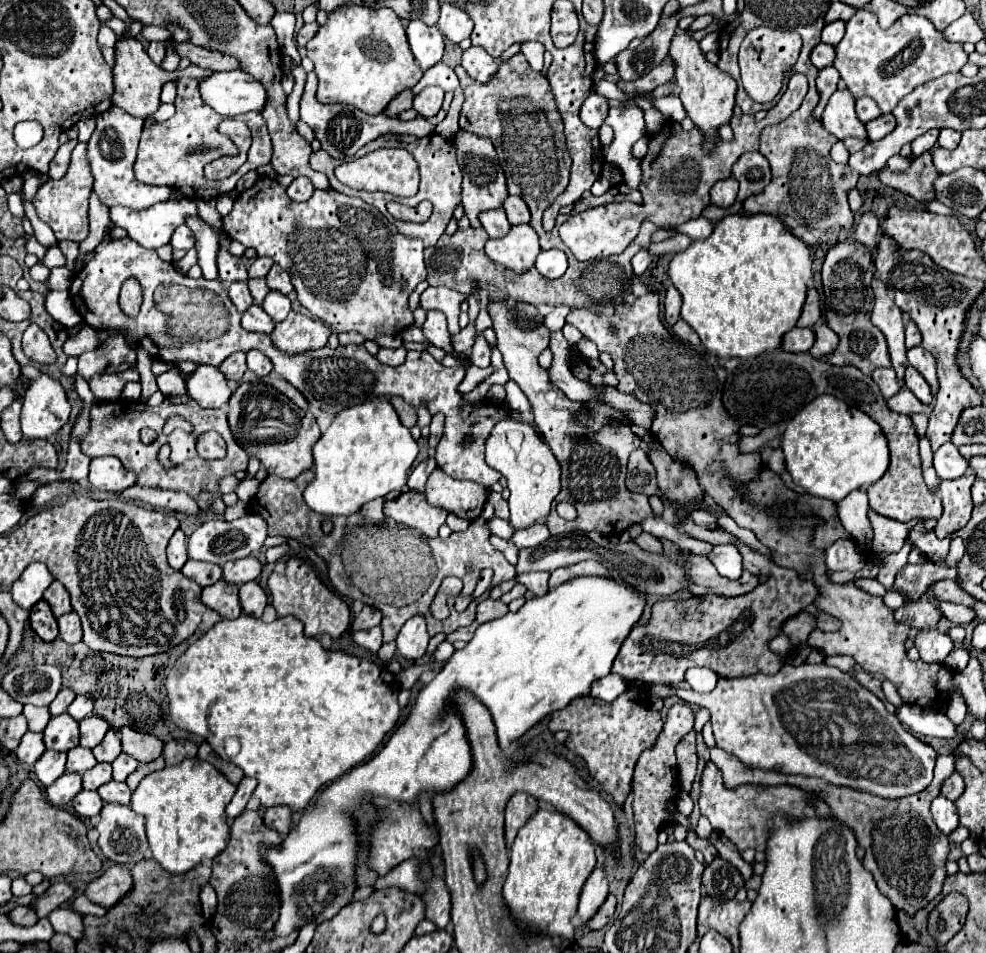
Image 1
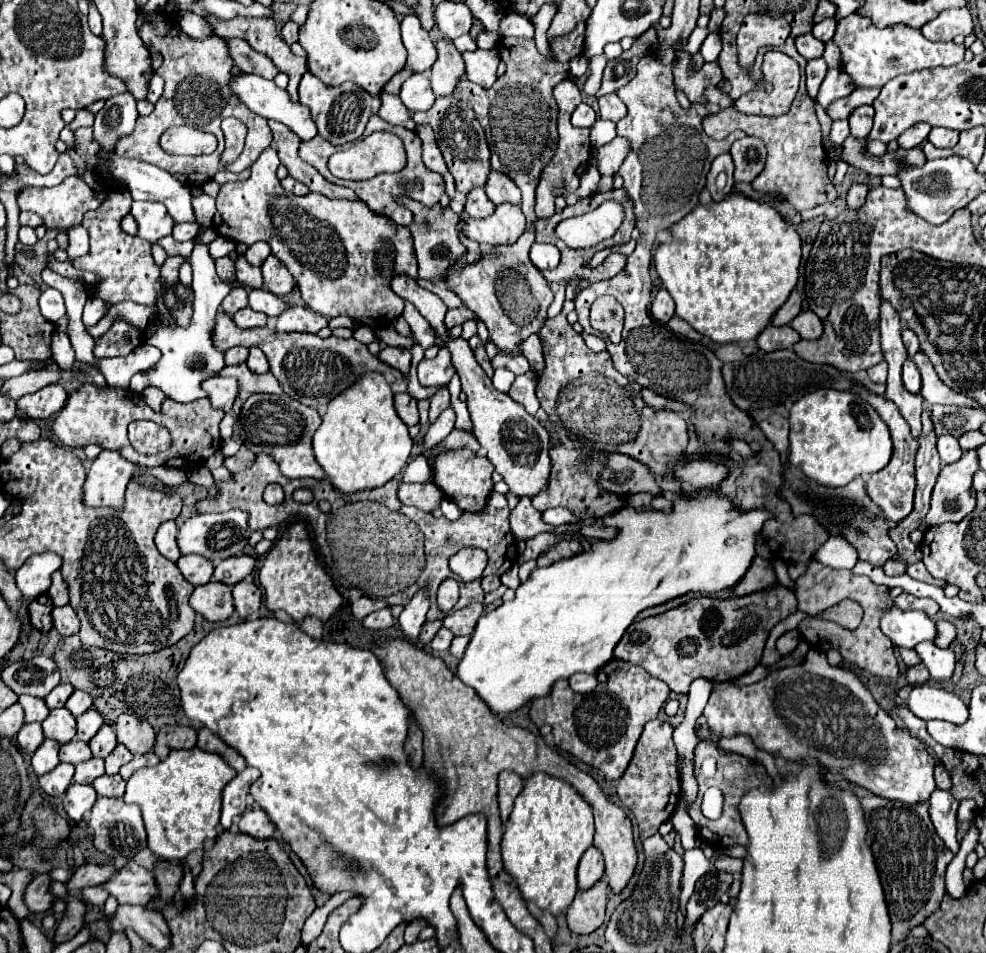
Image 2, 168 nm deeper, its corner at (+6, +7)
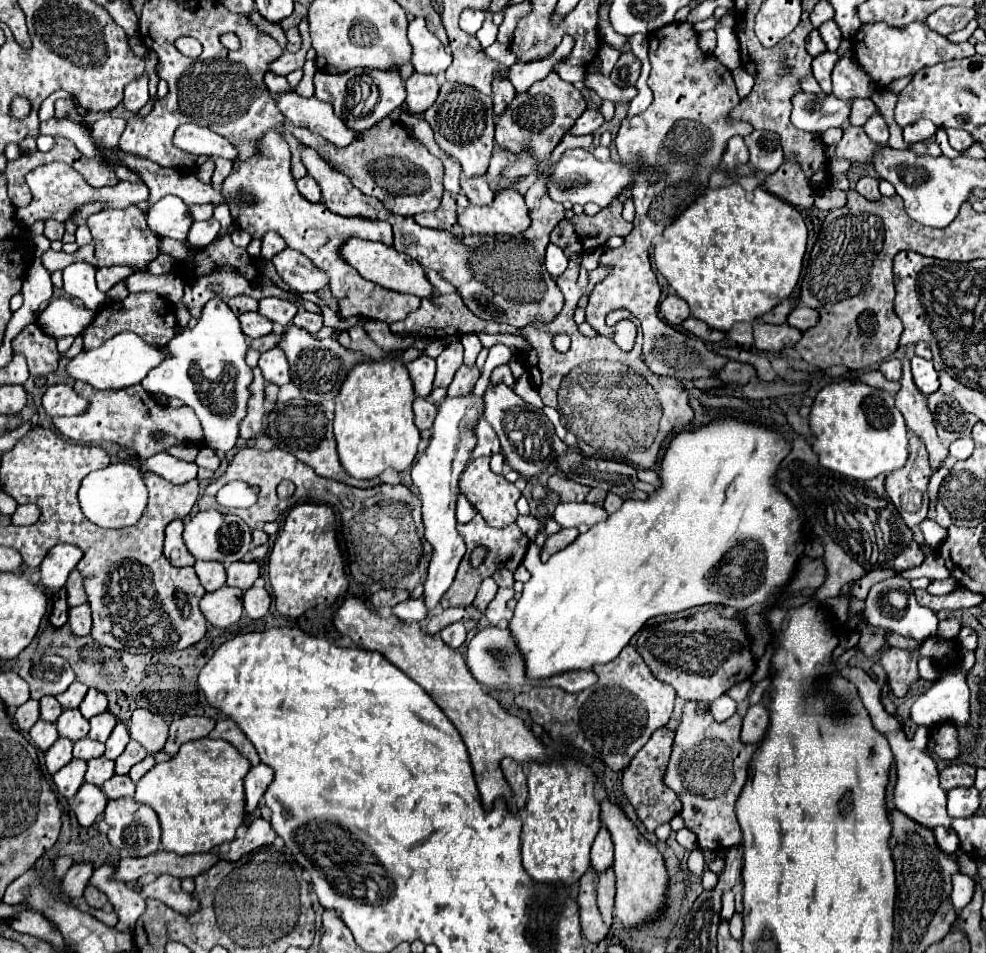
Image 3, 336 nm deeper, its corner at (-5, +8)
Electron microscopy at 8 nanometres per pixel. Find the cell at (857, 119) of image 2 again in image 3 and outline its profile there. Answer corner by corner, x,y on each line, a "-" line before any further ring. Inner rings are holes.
856,98
856,100
852,102
850,124
852,124
852,126
864,126
874,112
876,112
876,104
874,104
870,98

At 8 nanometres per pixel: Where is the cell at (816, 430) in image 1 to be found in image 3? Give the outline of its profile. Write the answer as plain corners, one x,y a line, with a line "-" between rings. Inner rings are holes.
846,380
832,382
816,394
808,420
818,462
846,478
870,480
902,468
908,460
906,422
894,406
894,396
886,390

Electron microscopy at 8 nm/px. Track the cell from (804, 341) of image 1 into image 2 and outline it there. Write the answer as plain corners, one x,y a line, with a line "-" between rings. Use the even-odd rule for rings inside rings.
767,325
767,329
763,329
757,337
757,347
767,353
777,349
791,349
799,339
801,339
799,333
791,325
783,325
783,327

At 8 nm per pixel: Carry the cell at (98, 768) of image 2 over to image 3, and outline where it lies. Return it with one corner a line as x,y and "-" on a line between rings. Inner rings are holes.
100,756
88,762
88,770
86,770
86,782
94,784
94,786
102,786
108,778
114,776
114,762

